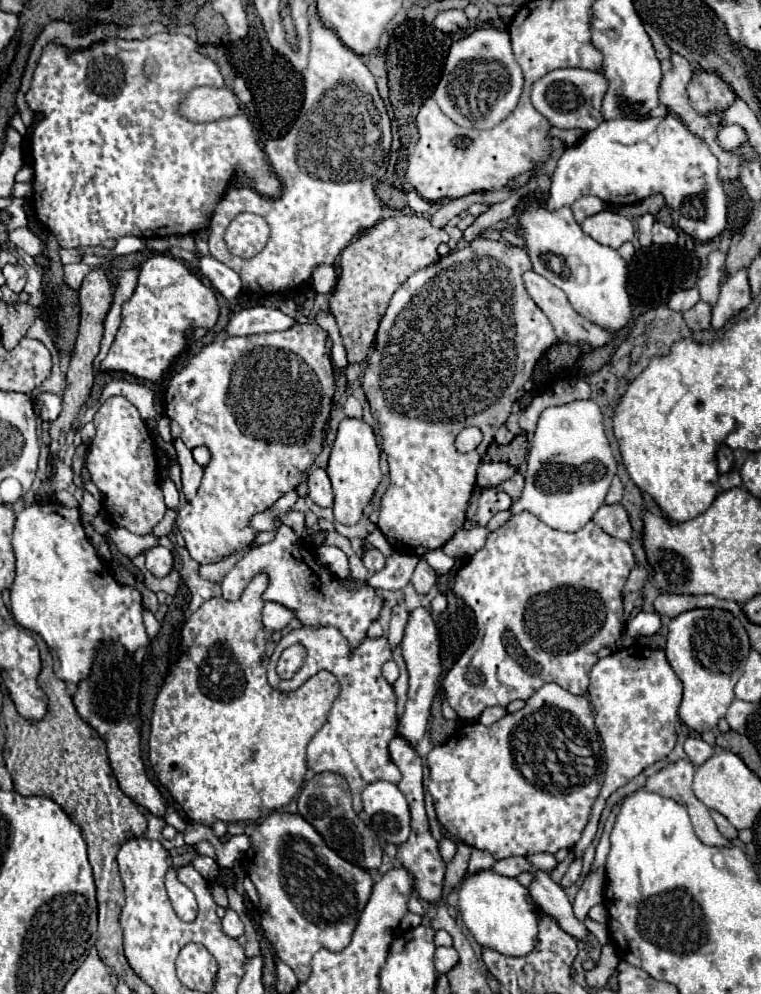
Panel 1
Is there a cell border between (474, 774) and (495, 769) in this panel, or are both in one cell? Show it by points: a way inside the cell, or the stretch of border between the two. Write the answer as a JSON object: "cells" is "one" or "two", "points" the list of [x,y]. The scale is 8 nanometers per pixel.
{"cells":"one","points":[[486,775]]}

